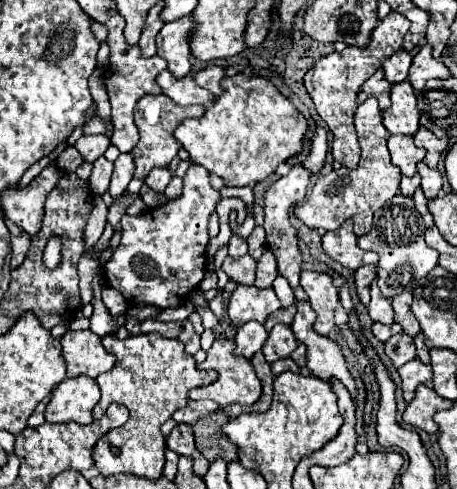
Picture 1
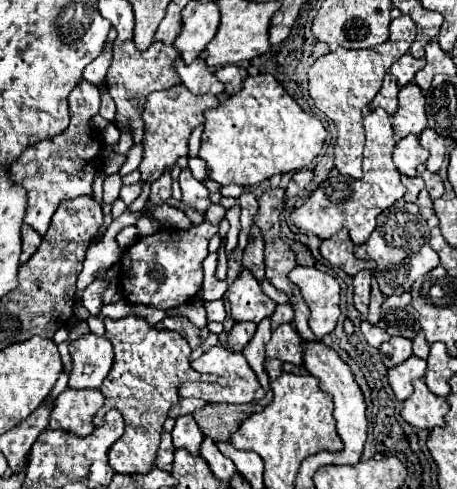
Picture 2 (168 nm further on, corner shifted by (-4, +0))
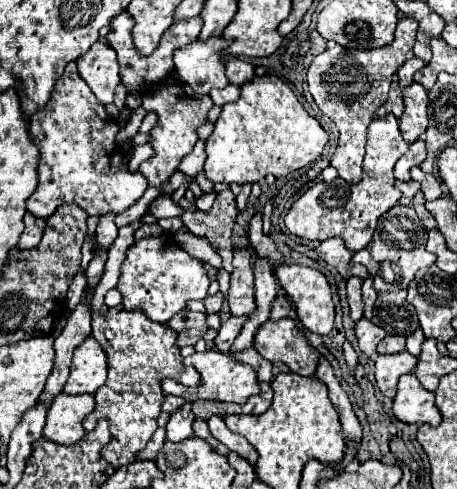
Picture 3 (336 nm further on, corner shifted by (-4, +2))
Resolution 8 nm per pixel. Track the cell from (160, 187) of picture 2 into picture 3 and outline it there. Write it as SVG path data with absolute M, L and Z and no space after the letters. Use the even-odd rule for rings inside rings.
M160 195L158 199L154 199L152 205L150 205L150 211L158 219L162 219L162 217L180 217L180 213L184 213L182 207L172 201L170 195Z

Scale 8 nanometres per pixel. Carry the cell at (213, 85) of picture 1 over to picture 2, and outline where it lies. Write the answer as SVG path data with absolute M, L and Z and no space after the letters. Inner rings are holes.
M226 65L214 71L216 79L220 83L224 83L224 93L226 95L234 95L236 91L242 89L242 71L236 65Z

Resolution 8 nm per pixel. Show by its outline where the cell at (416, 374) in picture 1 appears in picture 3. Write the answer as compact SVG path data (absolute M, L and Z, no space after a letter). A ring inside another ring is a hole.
M408 351L396 353L396 355L378 355L374 359L374 377L380 393L384 397L396 395L396 381L404 373L414 373L416 369L416 357Z

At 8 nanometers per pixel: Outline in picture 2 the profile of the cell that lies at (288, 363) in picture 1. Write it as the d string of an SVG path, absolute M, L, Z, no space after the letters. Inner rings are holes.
M266 359L266 363L264 363L264 367L266 367L266 373L270 375L270 379L274 381L274 379L278 379L284 371L282 371L282 361L280 359Z

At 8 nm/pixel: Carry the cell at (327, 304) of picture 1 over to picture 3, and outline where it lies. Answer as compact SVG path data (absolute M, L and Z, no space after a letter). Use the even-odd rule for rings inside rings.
M278 265L274 269L274 277L280 283L280 287L286 291L290 301L294 303L296 315L304 325L304 329L308 329L310 333L328 335L334 327L334 303L332 303L332 291L326 277L320 271L302 265Z

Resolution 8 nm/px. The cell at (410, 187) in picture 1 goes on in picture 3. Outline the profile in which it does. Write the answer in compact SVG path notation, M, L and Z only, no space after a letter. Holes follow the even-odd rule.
M396 181L396 189L402 193L400 203L402 203L402 205L410 205L410 203L412 203L412 197L420 191L420 185L418 185L416 181L408 181L408 183Z

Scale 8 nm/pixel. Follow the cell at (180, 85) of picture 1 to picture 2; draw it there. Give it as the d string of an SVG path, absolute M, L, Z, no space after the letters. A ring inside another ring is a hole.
M176 59L174 69L180 75L180 81L188 87L188 91L196 95L204 95L204 93L220 95L224 91L224 85L214 77L212 71L208 71L202 59L196 59L190 65L184 65L182 59Z

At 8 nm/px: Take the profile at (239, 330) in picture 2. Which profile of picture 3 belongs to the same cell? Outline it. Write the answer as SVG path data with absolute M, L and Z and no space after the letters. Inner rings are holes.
M230 317L228 321L222 323L222 327L218 329L218 337L214 339L214 345L216 345L216 349L220 353L228 353L230 351L230 347L234 343L234 339L238 337L244 321L246 321L246 317Z

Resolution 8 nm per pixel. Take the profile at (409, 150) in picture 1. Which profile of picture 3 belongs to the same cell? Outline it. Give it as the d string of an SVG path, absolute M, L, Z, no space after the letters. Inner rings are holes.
M418 139L414 143L410 143L408 151L398 159L396 167L394 167L394 175L398 181L410 181L410 169L414 165L420 165L426 159L426 147L424 147L424 139Z

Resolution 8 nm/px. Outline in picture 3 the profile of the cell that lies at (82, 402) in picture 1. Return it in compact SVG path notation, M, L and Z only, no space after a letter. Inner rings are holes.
M60 393L52 403L46 425L44 425L44 439L50 439L58 445L74 445L82 439L84 429L82 421L86 415L94 411L94 397L92 395L66 395Z

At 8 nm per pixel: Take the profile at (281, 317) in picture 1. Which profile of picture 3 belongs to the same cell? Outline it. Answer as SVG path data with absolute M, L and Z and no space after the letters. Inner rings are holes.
M278 291L278 295L276 295L276 299L272 301L272 309L270 309L270 319L274 319L274 321L278 321L278 319L282 319L282 317L288 317L288 313L290 313L290 301L282 295L282 291Z

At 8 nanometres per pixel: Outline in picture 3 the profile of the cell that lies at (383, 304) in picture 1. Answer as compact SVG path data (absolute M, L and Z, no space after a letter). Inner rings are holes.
M372 277L364 279L362 281L362 303L364 303L364 317L370 319L372 317L372 307L374 307L374 301L376 301L376 289L372 287Z

